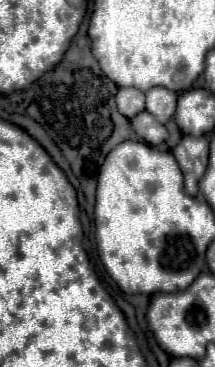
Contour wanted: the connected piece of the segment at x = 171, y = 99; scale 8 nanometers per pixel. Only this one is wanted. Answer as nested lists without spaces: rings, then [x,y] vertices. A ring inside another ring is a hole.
[[[153,87],[147,91],[147,111],[159,119],[159,123],[167,123],[177,105],[177,93],[167,91],[165,87]]]

